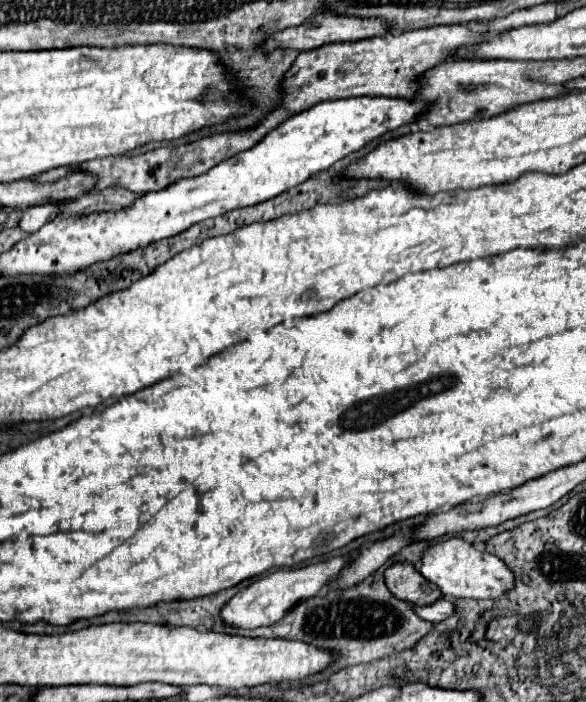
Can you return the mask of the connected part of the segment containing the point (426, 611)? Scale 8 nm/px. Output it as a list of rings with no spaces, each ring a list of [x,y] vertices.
[[[441,598],[441,600],[437,600],[437,602],[431,604],[431,606],[413,606],[413,610],[415,610],[415,614],[417,614],[419,618],[423,618],[423,620],[435,624],[435,622],[441,622],[441,620],[449,618],[449,616],[453,614],[455,606],[453,606],[447,598]]]

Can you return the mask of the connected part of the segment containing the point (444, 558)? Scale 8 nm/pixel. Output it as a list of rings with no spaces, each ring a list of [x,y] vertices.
[[[463,538],[441,540],[425,548],[421,554],[419,572],[451,598],[499,598],[503,592],[513,588],[513,572],[497,556],[473,548],[473,544],[465,542]]]

